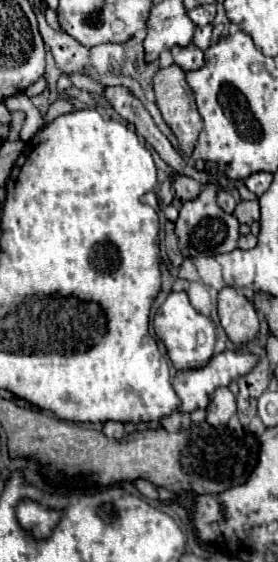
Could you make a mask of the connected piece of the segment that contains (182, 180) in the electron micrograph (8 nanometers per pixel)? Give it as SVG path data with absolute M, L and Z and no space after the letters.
M180 175L174 179L174 189L176 189L176 199L180 203L186 203L186 201L192 201L200 195L200 183L194 181L192 177L186 177L186 175Z

